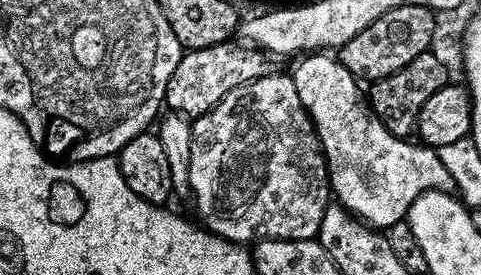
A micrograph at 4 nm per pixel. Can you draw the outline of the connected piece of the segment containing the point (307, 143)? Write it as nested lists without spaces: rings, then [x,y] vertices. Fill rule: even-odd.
[[[273,73],[250,81],[226,93],[218,105],[204,115],[195,116],[191,124],[191,198],[196,199],[199,222],[207,230],[241,245],[257,239],[314,239],[319,236],[322,213],[330,205],[328,165],[291,74]]]

